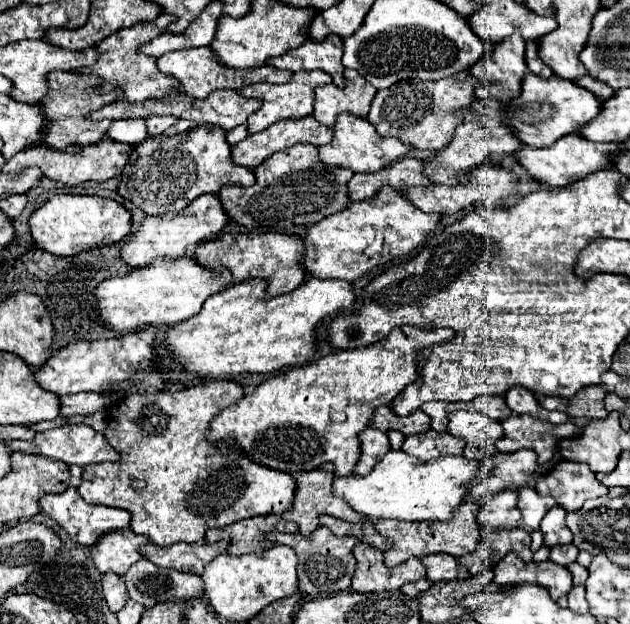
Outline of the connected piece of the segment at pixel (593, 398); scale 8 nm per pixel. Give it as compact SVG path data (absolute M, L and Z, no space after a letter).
M603 385L595 387L583 387L573 399L561 399L561 397L537 397L541 407L545 409L557 409L567 413L575 419L603 419L607 417L607 411L603 407L603 397L607 395L607 389Z

